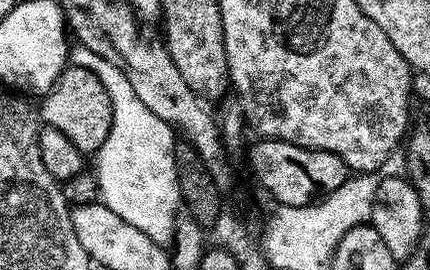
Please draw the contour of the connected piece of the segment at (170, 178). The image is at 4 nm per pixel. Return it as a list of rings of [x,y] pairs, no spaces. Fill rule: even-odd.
[[[79,45],[71,48],[70,59],[75,66],[90,69],[90,73],[94,73],[94,77],[98,77],[98,81],[102,81],[110,93],[110,133],[94,156],[99,202],[104,203],[106,209],[118,213],[126,225],[142,229],[142,233],[146,233],[146,237],[155,243],[171,244],[182,211],[174,159],[177,132],[166,121],[162,121],[162,117],[150,113],[142,101],[138,101],[138,93],[130,89],[130,81],[126,81],[126,73],[122,73],[119,65]]]

